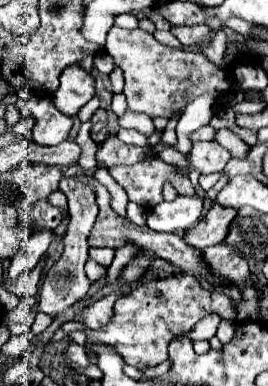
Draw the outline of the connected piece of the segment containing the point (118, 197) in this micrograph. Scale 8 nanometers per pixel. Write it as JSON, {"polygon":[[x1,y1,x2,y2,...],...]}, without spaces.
{"polygon":[[97,170,93,176,109,190,109,194,111,194,111,208,121,216,121,218,125,218,127,214,125,214,125,206,127,206,127,194,125,194,125,190,113,180,113,178,105,178,103,176,103,172,105,170]]}

